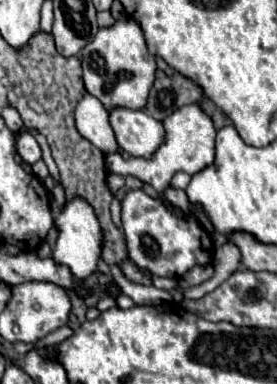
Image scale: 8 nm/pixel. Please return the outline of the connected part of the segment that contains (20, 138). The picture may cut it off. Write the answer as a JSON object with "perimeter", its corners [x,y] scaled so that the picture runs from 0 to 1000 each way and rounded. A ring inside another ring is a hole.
{"perimeter":[[[97,344],[61,349],[61,396],[83,411],[83,422],[97,422],[97,427],[126,427],[134,417],[148,417],[148,385],[141,385],[134,365]]]}

